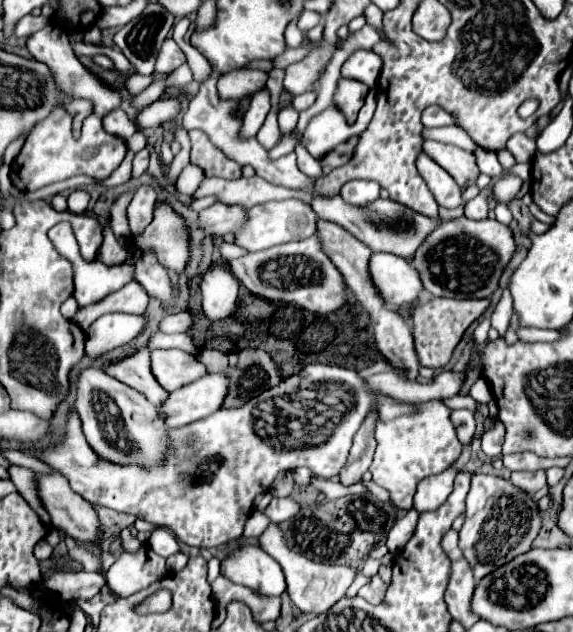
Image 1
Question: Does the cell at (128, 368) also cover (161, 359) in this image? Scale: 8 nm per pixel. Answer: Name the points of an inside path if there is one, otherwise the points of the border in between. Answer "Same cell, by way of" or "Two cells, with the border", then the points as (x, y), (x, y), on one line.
Two cells, with the border (151, 351), (151, 371), (154, 373), (155, 379), (158, 380), (158, 382), (169, 393)

